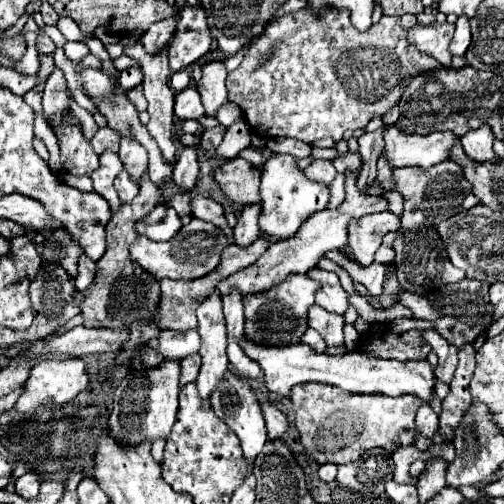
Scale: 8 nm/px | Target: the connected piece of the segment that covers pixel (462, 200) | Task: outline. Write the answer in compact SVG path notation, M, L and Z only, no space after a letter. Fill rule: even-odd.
M440 162L428 170L424 168L394 168L394 180L398 184L398 192L406 198L404 214L402 214L402 228L418 228L418 226L434 226L458 210L468 210L480 200L472 194L472 184L464 178L462 166L458 162ZM416 200L416 202L410 202Z

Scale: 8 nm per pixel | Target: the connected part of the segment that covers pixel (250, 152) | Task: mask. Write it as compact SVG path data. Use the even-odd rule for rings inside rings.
M251 147L244 149L238 156L244 158L254 165L264 164L266 162L266 159L264 158L262 150L260 148Z

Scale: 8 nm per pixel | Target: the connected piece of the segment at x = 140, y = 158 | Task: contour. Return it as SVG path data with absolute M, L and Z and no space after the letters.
M124 136L120 140L120 152L118 152L124 168L132 174L132 178L138 182L138 178L146 172L146 164L148 164L148 152L144 146L140 146L138 142L134 142L134 138Z

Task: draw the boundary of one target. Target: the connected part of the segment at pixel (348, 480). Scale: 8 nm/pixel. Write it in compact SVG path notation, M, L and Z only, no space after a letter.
M382 448L368 450L358 460L346 466L338 466L336 480L352 490L362 494L382 494L384 484L392 480L394 464L390 452Z

